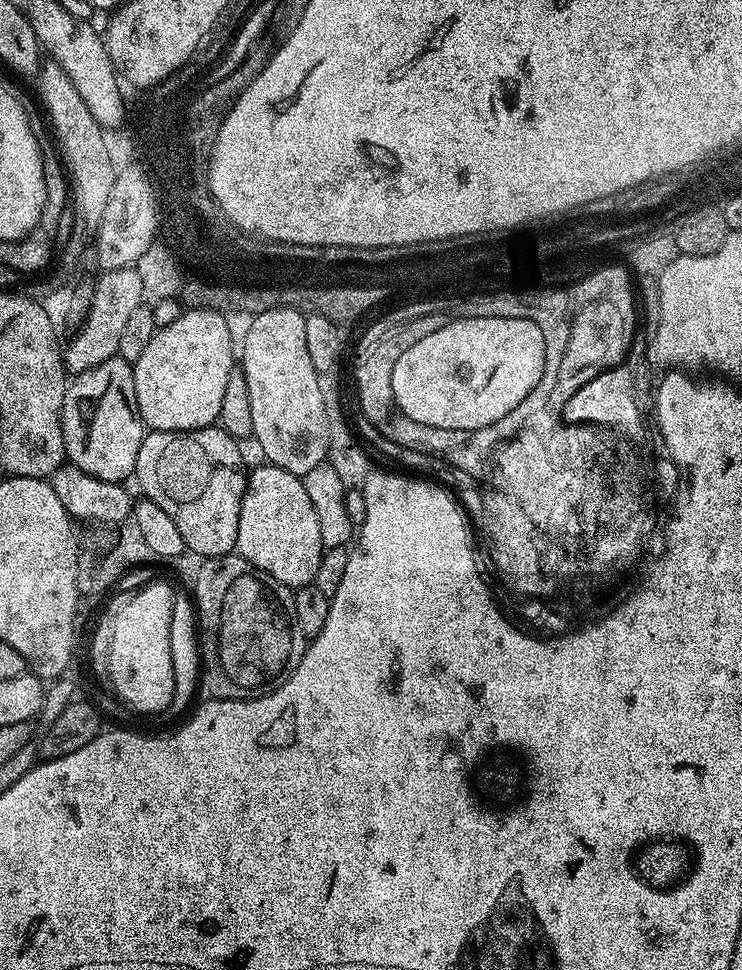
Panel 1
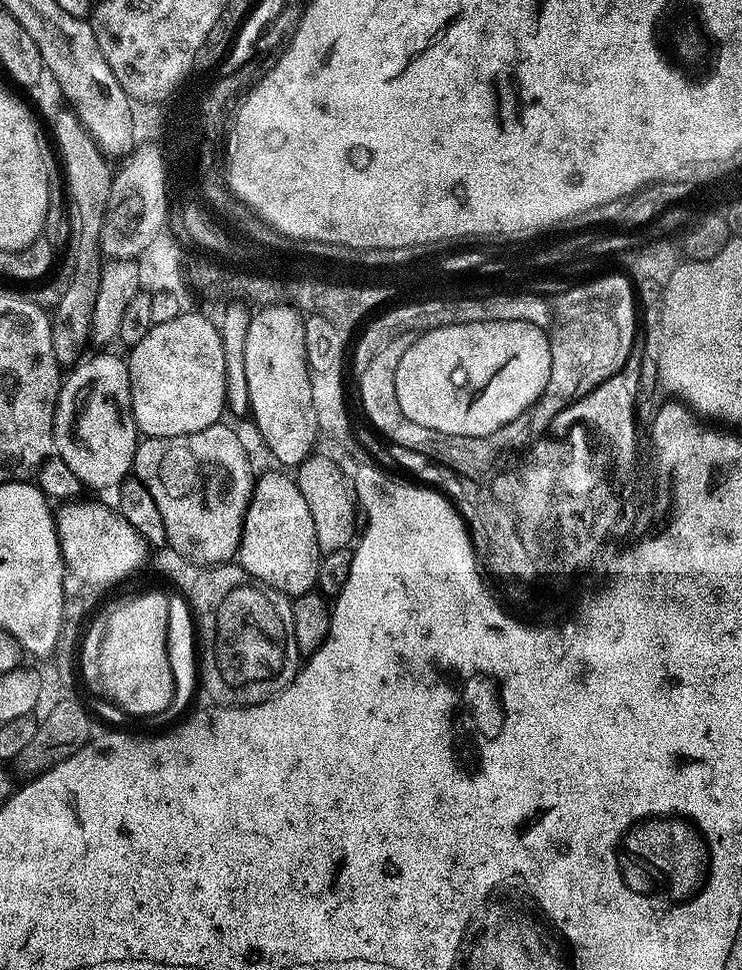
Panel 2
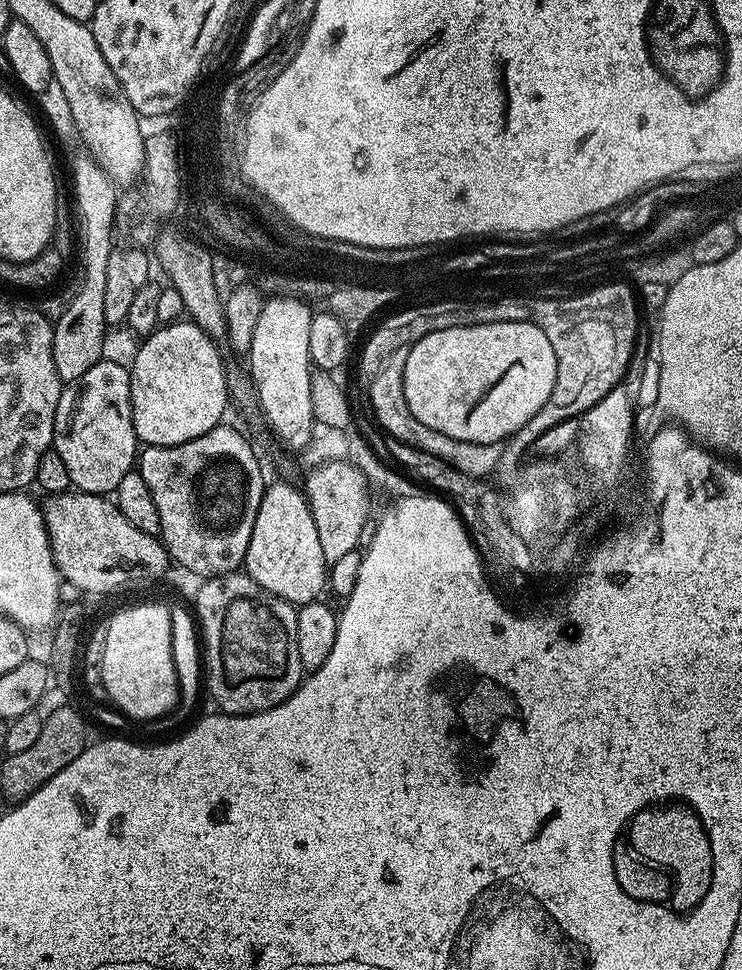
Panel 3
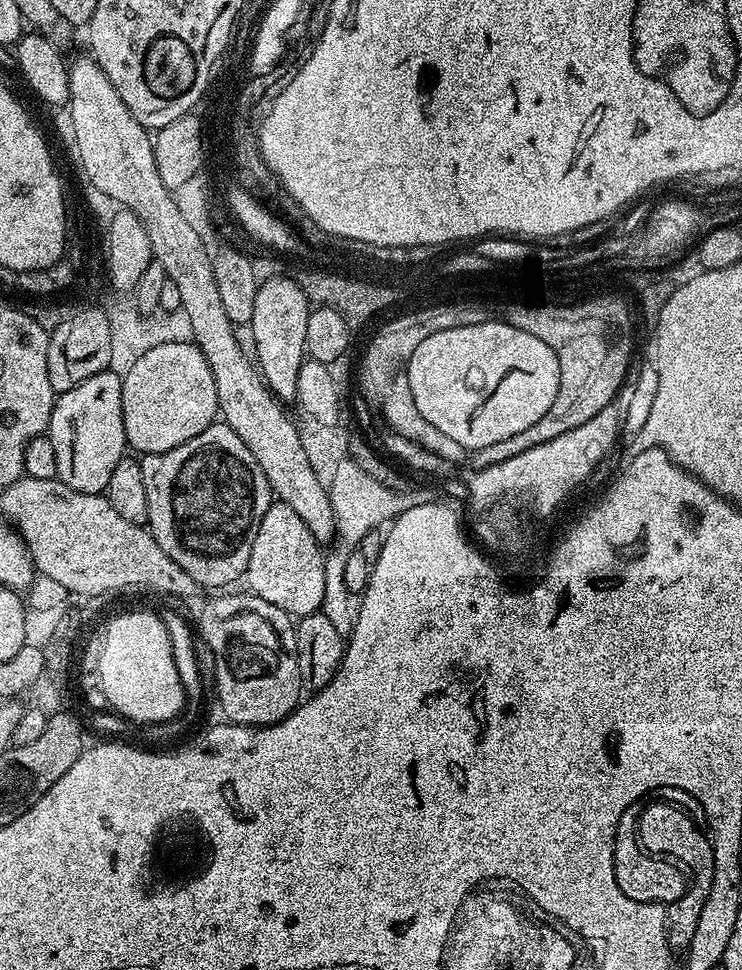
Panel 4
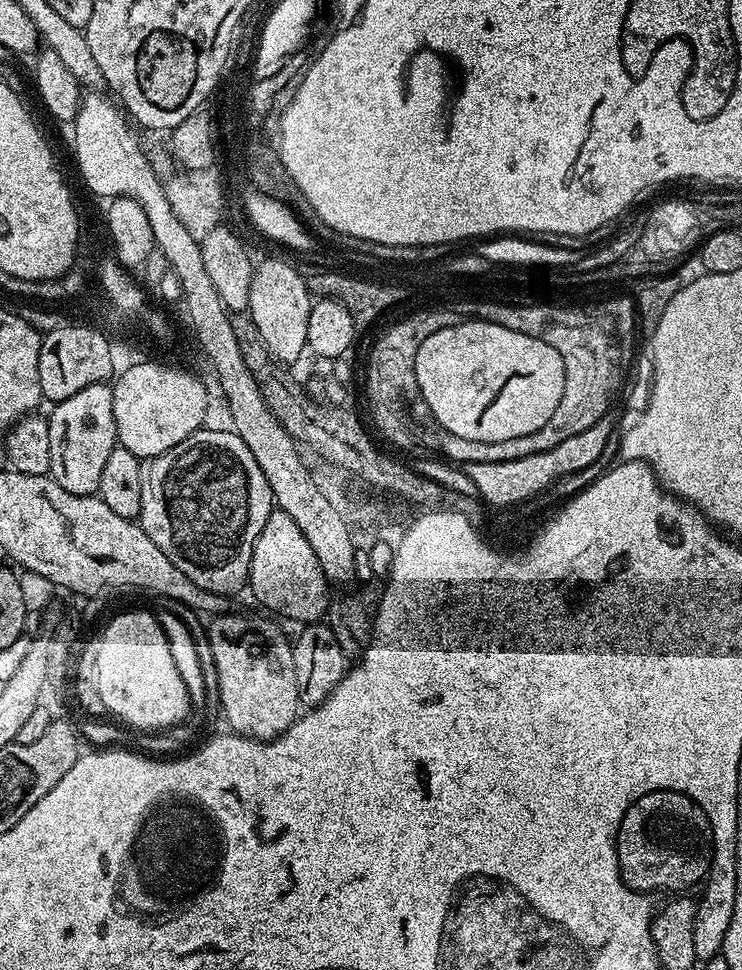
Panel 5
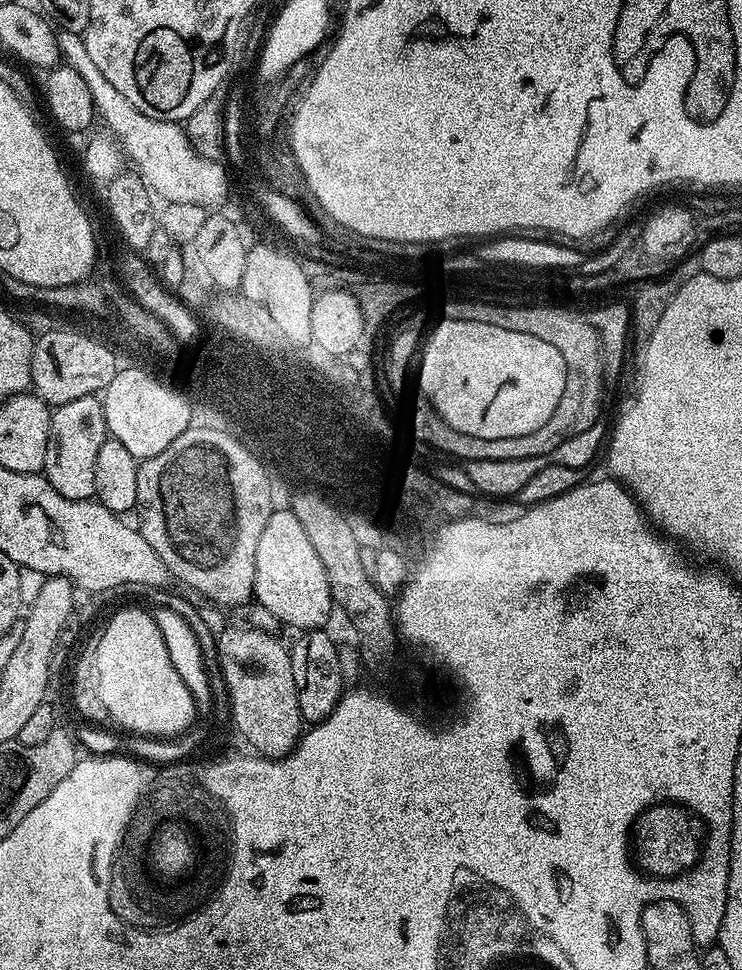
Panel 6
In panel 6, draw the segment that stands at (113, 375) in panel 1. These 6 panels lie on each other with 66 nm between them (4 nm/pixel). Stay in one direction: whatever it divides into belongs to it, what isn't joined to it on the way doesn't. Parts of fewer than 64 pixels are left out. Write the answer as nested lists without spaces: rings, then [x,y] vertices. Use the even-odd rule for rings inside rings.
[[[96,396],[74,398],[74,402],[66,402],[53,411],[42,474],[62,498],[90,500],[95,497],[94,462],[98,462],[98,450],[102,450],[107,439],[104,405]]]

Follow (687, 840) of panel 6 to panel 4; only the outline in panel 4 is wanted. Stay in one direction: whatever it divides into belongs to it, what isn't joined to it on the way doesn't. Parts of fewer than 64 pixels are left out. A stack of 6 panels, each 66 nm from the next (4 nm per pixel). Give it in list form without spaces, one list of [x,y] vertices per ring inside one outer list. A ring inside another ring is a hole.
[[[658,788],[644,799],[634,802],[616,827],[616,841],[612,855],[617,865],[622,866],[622,876],[628,880],[648,880],[644,884],[643,895],[651,904],[665,906],[678,902],[697,878],[710,871],[710,849],[713,847],[711,835],[706,827],[704,812],[700,803],[690,794],[677,788]],[[659,808],[665,808],[672,816],[677,816],[690,831],[696,835],[700,844],[671,844],[672,836],[668,832],[648,832],[648,819]]]

